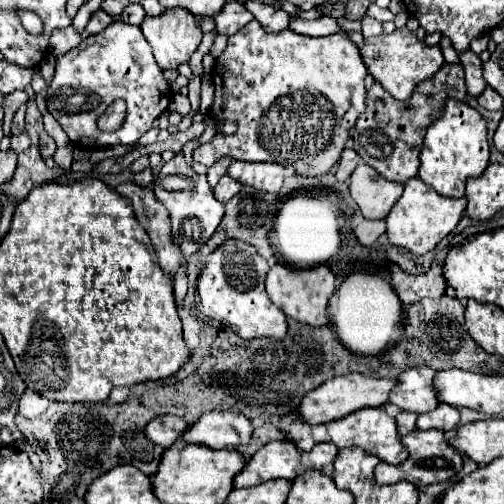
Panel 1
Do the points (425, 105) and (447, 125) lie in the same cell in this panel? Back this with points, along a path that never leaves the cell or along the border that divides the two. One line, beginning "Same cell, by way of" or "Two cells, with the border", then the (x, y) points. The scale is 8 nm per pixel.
Two cells, with the border (418, 177), (421, 164), (420, 152), (424, 145), (427, 129), (439, 117), (442, 117), (445, 103), (449, 99), (465, 102)

